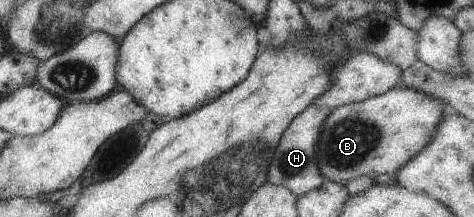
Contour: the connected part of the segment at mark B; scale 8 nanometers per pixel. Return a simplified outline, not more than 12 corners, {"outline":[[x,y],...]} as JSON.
{"outline":[[399,85],[331,109],[320,173],[394,175],[449,110]]}

